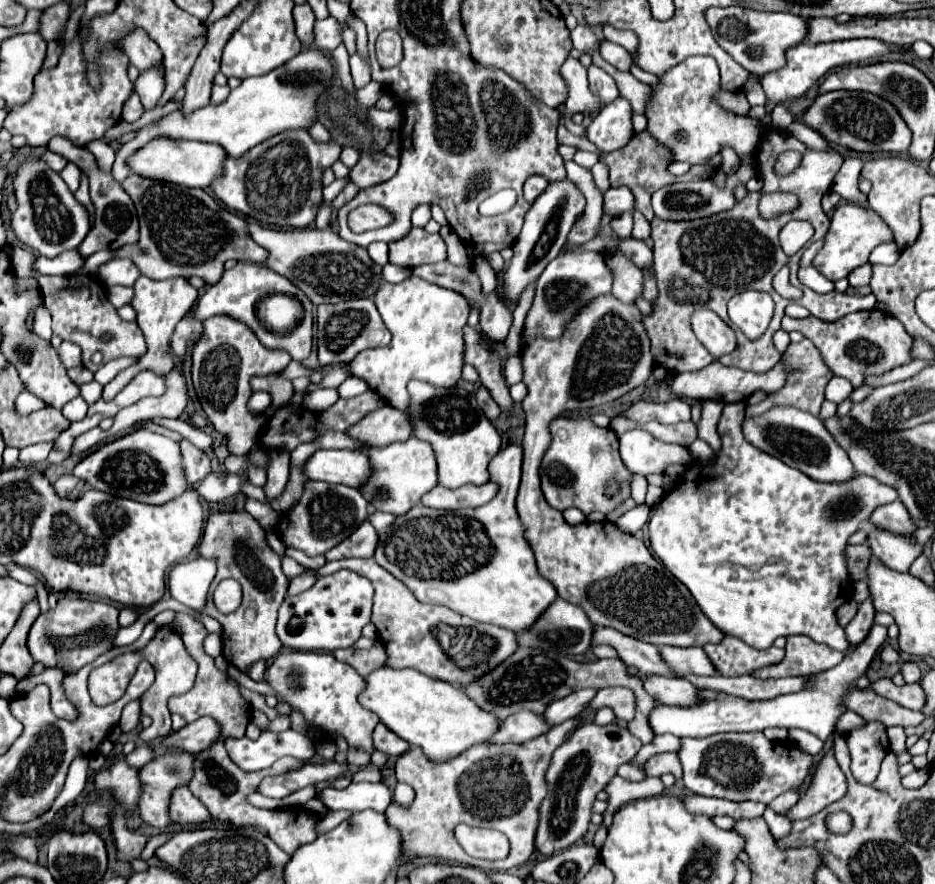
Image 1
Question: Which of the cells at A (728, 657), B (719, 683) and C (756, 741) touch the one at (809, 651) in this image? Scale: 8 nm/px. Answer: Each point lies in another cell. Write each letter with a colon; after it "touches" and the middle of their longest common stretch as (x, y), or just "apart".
A: touches (771, 665)
B: touches (779, 677)
C: apart

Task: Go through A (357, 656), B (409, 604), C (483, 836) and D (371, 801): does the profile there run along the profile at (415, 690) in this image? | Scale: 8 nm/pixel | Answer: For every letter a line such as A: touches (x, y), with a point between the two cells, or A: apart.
A: touches (375, 668)
B: touches (424, 674)
C: apart
D: apart

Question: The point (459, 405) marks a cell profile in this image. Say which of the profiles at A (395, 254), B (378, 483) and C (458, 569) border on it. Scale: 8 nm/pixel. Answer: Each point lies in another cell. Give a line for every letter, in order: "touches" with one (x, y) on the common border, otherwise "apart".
A: apart
B: touches (433, 454)
C: touches (489, 462)

